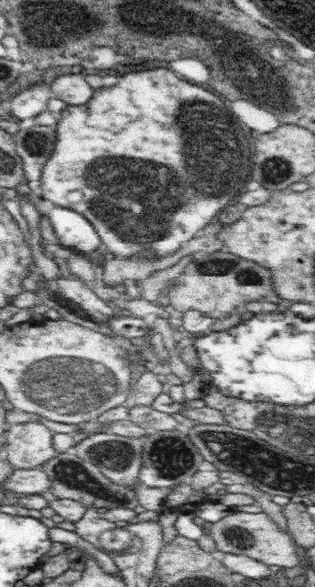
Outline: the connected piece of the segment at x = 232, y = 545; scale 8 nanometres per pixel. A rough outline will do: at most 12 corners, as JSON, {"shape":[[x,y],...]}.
{"shape":[[236,511],[207,524],[218,551],[282,570],[292,538],[268,514]]}

